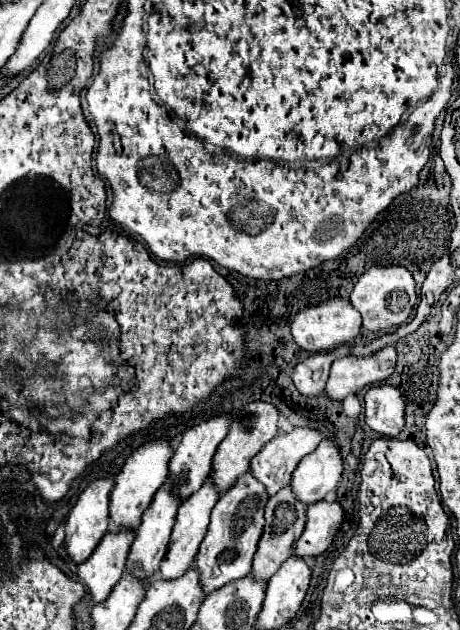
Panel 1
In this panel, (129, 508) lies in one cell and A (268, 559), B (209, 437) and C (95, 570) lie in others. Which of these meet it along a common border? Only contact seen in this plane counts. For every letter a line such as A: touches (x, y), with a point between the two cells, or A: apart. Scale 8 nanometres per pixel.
A: apart
B: touches (168, 462)
C: touches (123, 528)

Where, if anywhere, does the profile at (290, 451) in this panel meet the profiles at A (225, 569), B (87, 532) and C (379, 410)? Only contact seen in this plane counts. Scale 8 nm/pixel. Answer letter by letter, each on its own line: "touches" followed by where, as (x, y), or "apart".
A: touches (260, 482)
B: apart
C: apart

